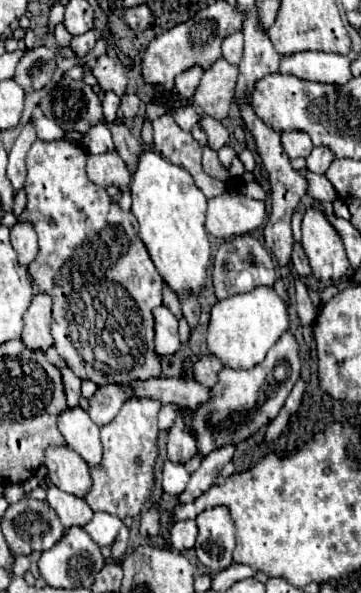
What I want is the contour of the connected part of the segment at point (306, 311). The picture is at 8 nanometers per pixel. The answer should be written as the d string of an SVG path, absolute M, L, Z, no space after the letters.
M295 279L295 289L297 289L297 313L299 313L299 319L303 325L309 325L315 321L315 305L311 303L309 295L307 295L307 287L303 281Z

